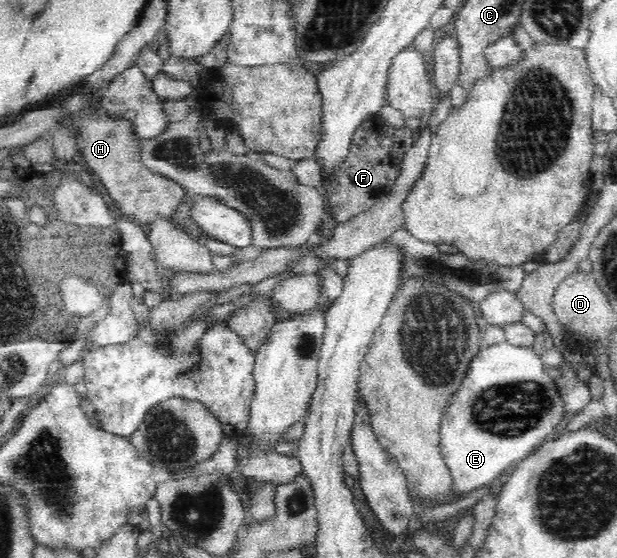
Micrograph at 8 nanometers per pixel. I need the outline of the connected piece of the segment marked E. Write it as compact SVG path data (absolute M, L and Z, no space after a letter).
M507 341L486 347L481 344L461 384L450 394L445 414L439 420L440 453L452 480L451 488L448 490L449 496L435 496L423 500L416 500L416 496L411 496L414 513L418 514L425 508L440 507L443 504L463 500L473 490L491 484L495 478L509 471L518 461L533 454L539 444L556 430L558 424L565 418L562 416L563 401L558 395L553 378L545 372L544 366L533 347L514 345Z

